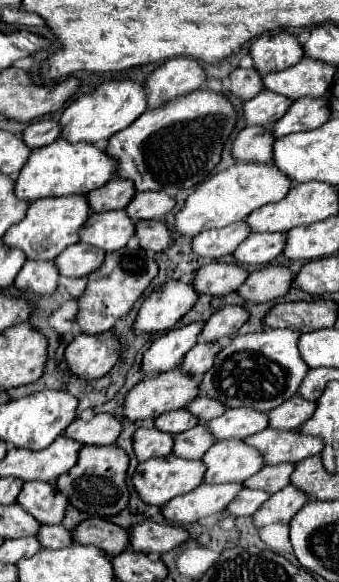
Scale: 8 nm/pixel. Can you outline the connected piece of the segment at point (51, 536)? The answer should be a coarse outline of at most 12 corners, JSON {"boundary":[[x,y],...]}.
{"boundary":[[40,526],[34,534],[42,548],[70,546],[70,532],[56,526]]}

